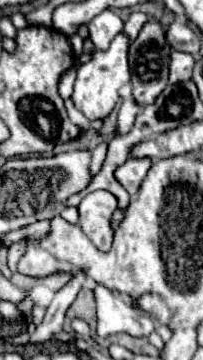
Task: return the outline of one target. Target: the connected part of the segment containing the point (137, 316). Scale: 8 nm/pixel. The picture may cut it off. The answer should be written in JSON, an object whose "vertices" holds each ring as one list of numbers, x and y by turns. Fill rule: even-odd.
{"vertices":[[97,283,93,293,97,301,97,335,99,337,109,337,117,333,147,337,153,331,151,317,139,313,139,309,133,303,115,299,111,289]]}

